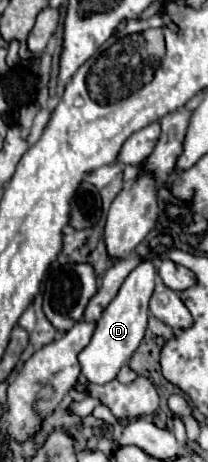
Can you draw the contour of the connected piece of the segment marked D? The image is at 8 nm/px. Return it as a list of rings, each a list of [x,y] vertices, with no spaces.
[[[144,260],[130,272],[118,296],[104,310],[102,318],[96,324],[90,344],[78,356],[82,364],[82,376],[86,382],[106,384],[116,380],[120,368],[130,362],[130,358],[142,344],[148,326],[148,302],[150,302],[150,294],[154,294],[154,278],[156,278],[156,268],[152,266],[150,260]]]

